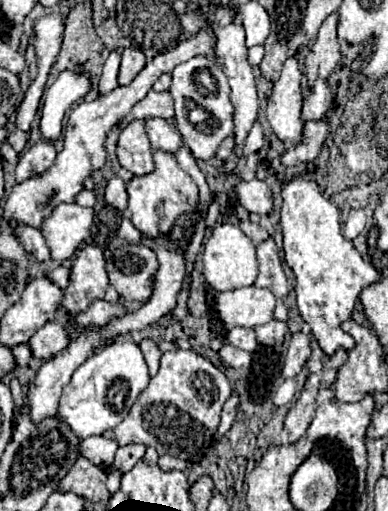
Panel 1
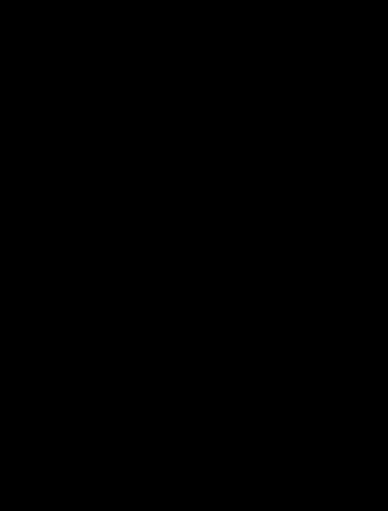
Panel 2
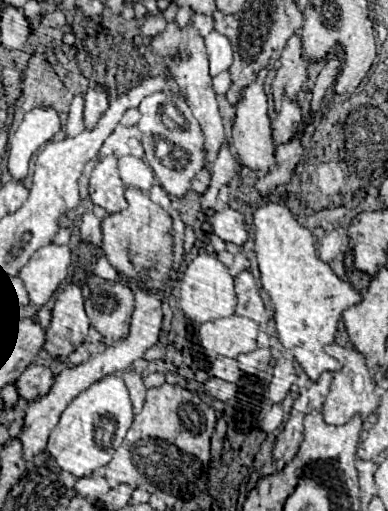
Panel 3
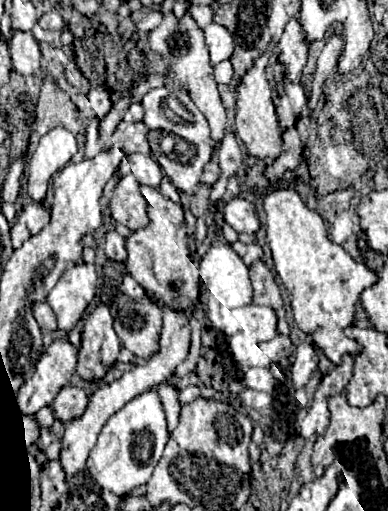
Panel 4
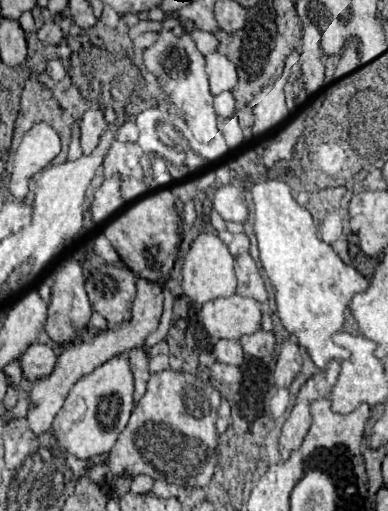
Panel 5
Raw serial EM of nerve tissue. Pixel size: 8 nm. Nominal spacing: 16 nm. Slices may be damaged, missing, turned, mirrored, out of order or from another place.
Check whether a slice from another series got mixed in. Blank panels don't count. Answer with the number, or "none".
none

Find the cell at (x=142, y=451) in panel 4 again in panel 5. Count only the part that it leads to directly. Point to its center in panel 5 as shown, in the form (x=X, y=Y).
(x=98, y=408)

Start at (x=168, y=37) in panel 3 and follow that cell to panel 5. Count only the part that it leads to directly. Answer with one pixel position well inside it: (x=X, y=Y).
(x=176, y=62)

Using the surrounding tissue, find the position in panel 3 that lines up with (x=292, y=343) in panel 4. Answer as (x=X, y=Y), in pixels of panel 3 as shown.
(x=272, y=357)

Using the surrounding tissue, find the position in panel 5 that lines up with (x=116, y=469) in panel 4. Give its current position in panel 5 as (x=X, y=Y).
(x=81, y=434)

